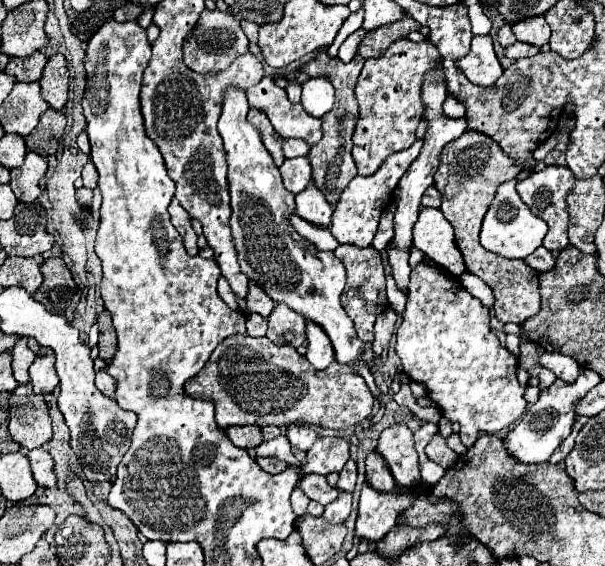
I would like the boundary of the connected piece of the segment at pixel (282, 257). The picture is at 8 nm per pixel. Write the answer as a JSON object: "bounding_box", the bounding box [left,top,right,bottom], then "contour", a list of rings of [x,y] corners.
{"bounding_box":[218,89,376,371],"contour":[[[228,89],[218,121],[228,161],[228,187],[232,197],[230,227],[240,269],[250,281],[264,287],[272,301],[286,303],[304,315],[304,319],[320,325],[332,341],[338,363],[346,365],[362,359],[370,365],[370,371],[374,371],[376,361],[372,357],[372,343],[362,343],[356,337],[354,325],[340,303],[340,295],[346,287],[344,265],[332,251],[318,251],[310,243],[296,241],[288,233],[288,219],[296,211],[296,195],[284,187],[282,175],[272,155],[262,145],[258,129],[246,121],[248,109],[246,95],[238,89]]]}

